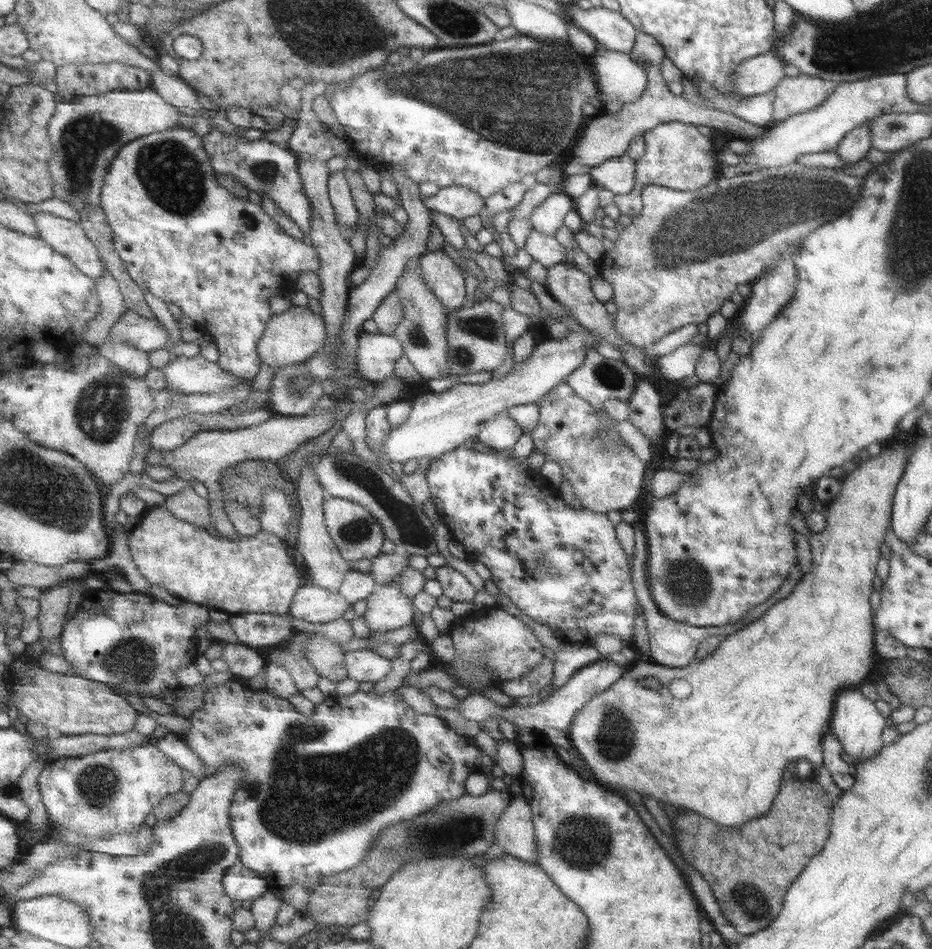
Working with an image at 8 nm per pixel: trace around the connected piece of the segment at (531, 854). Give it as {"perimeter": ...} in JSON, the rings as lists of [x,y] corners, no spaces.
{"perimeter":[[[516,796],[497,826],[497,843],[506,853],[532,864],[541,864],[535,810],[528,797]]]}

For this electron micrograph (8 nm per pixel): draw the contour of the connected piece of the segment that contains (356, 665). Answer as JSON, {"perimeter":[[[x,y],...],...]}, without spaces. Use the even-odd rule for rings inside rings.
{"perimeter":[[[369,648],[348,651],[346,662],[349,666],[349,678],[359,682],[380,682],[392,672],[392,659]]]}

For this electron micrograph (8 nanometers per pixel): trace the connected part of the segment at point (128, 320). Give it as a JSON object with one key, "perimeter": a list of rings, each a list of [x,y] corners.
{"perimeter":[[[132,310],[119,320],[108,341],[132,341],[146,352],[168,349],[172,343],[170,331],[160,319],[151,319]]]}

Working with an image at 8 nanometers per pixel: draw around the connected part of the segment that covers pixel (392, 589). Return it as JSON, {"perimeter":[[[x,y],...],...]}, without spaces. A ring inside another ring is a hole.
{"perimeter":[[[400,580],[379,584],[379,589],[367,598],[368,609],[364,615],[370,627],[371,634],[388,634],[391,630],[398,630],[415,624],[417,609],[413,598],[403,589]]]}

